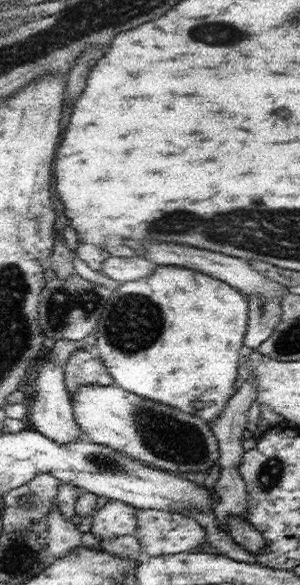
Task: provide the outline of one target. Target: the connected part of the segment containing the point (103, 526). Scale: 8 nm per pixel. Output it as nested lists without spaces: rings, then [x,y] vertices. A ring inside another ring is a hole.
[[[111,499],[93,516],[93,532],[98,540],[135,534],[137,509],[119,500]]]

